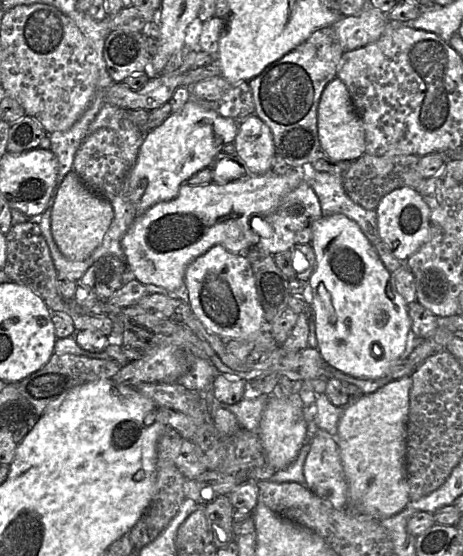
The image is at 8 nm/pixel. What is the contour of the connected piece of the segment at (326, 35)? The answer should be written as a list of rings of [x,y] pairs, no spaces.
[[[330,25],[316,30],[305,42],[248,82],[254,99],[255,114],[270,128],[276,155],[280,155],[292,167],[309,166],[316,153],[321,150],[317,129],[318,105],[326,85],[337,77],[344,52],[333,25]]]

